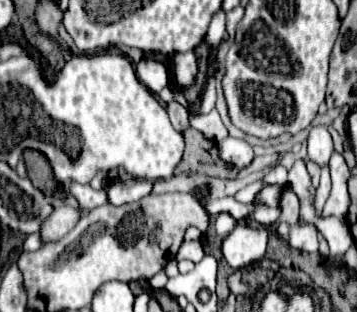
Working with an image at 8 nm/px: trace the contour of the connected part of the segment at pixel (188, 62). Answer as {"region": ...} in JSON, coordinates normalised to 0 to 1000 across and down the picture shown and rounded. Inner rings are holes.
{"region":[[[546,167],[518,173],[485,173],[485,224],[490,224],[490,263],[501,282],[529,282],[552,237],[552,186]]]}

